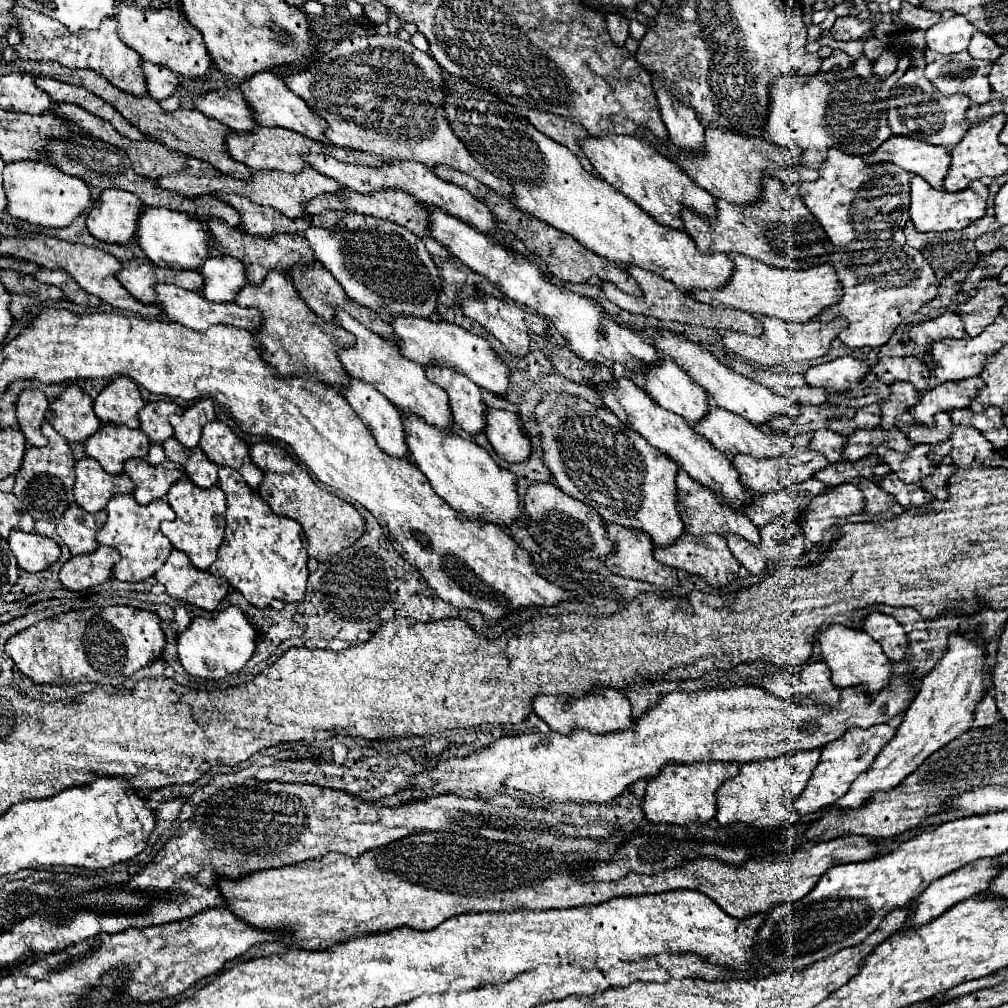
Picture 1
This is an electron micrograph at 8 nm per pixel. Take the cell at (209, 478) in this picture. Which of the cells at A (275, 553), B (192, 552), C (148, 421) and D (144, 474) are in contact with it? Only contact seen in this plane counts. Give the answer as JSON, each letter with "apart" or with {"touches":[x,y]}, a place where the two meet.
{"A":{"touches":[217,474]},"B":{"touches":[200,486]},"C":{"touches":[163,448]},"D":{"touches":[178,464]}}

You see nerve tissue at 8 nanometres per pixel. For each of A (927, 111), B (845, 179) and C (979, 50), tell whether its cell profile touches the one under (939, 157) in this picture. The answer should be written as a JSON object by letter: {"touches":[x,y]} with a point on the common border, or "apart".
{"A":{"touches":[922,140]},"B":{"touches":[888,162]},"C":"apart"}

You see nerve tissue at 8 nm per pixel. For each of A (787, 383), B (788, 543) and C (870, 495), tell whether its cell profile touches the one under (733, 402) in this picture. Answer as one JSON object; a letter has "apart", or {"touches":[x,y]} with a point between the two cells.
{"A":{"touches":[770,388]},"B":"apart","C":"apart"}

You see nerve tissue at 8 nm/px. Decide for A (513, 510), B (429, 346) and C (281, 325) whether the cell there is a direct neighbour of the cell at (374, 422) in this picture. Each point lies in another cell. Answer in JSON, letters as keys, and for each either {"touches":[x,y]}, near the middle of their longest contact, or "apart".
{"A":{"touches":[404,433]},"B":"apart","C":{"touches":[345,385]}}

